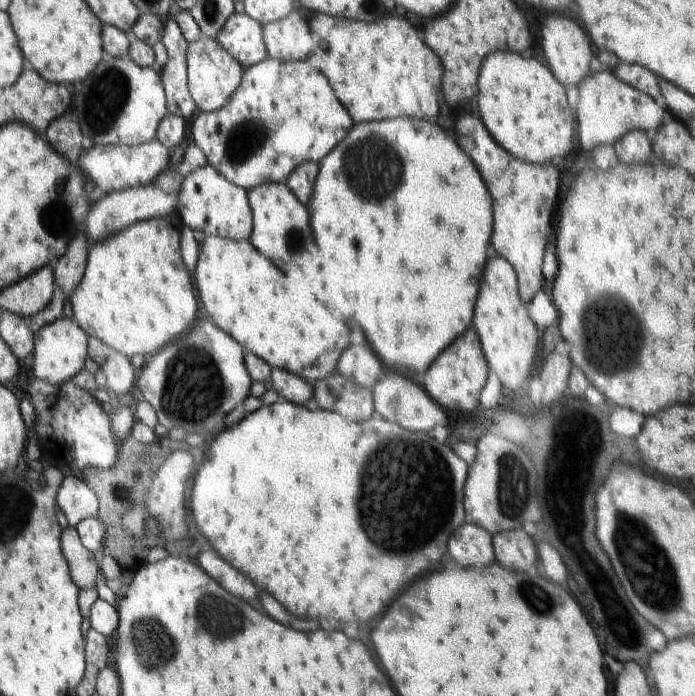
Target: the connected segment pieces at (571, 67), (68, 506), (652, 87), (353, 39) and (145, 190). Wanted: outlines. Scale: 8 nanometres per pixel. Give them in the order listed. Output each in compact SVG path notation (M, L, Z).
M554 12L542 22L542 50L548 62L547 66L564 86L577 86L578 82L591 74L590 67L594 65L595 55L592 54L590 44L591 40L588 40L584 29L564 14Z
M65 476L56 492L56 504L68 521L68 526L76 528L82 520L94 518L99 504L94 490L84 480L76 476Z
M620 61L614 73L622 82L626 82L626 84L647 94L657 103L663 105L664 100L660 86L648 68L640 66L640 64L630 64L628 61Z
M316 13L308 26L312 48L306 64L326 74L338 100L342 100L356 124L400 117L437 122L440 116L438 90L442 86L444 68L440 58L422 42L408 20L386 16L380 22L368 24Z
M194 143L188 146L186 152L184 152L182 162L176 168L169 164L168 170L164 170L152 184L106 193L103 198L91 205L85 221L85 232L90 246L96 242L102 242L110 234L114 234L114 232L118 232L118 230L122 230L122 228L126 228L134 222L160 218L176 210L179 203L179 188L182 186L183 178L186 178L193 170L198 170L206 164L208 164L206 155Z

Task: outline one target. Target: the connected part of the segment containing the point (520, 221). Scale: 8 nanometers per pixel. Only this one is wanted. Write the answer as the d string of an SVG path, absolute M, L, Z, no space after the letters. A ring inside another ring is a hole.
M453 112L453 114L458 146L474 162L492 198L494 228L492 228L490 244L498 255L514 267L520 298L528 305L534 298L534 294L542 290L544 279L542 264L551 226L550 220L553 220L550 214L555 209L554 204L558 198L560 174L551 162L530 164L514 158L492 138L476 113Z

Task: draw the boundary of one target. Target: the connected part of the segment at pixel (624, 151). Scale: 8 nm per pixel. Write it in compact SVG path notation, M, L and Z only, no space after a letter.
M640 130L626 132L612 146L619 162L624 162L624 164L646 163L654 155L650 134Z

